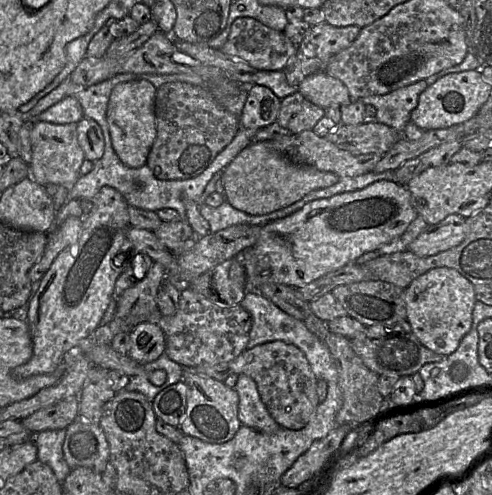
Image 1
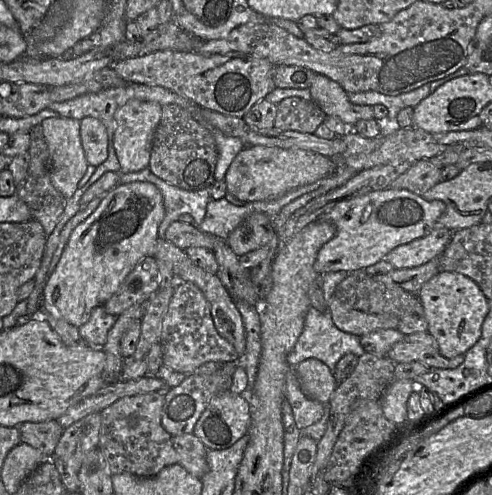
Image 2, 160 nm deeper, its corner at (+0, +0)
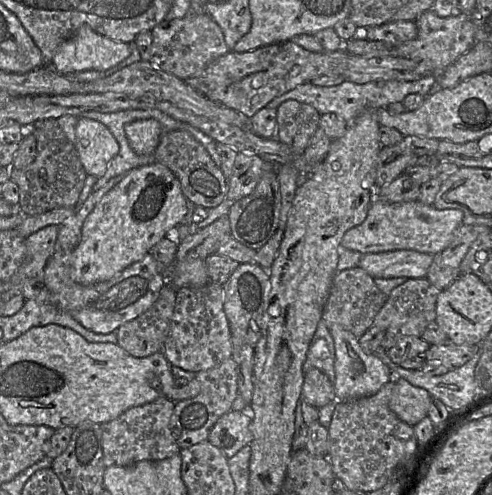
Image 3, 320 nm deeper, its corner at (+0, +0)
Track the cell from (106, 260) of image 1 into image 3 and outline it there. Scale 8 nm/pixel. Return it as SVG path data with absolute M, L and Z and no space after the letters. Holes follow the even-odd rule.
M154 162L129 171L102 197L83 223L81 239L71 255L75 281L82 285L108 281L131 264L142 260L157 242L181 223L187 213L186 203L179 180L163 164Z

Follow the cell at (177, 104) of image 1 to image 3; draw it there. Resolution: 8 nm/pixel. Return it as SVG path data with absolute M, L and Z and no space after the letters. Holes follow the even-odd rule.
M177 129L163 133L154 151L154 157L155 162L163 164L173 172L186 199L194 205L210 209L226 198L227 183L223 173L215 165L207 149L188 131Z

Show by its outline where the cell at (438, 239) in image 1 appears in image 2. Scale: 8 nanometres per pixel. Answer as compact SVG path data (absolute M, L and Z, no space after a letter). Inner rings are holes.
M436 226L427 235L394 248L383 259L396 269L421 266L441 255L450 243L453 232L446 227Z

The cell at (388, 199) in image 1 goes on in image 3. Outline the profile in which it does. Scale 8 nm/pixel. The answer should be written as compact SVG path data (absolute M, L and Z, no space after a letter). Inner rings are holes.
M375 197L364 222L347 230L340 246L363 255L394 250L415 250L435 255L448 247L454 231L462 225L463 216L461 210L437 210L419 200L390 203Z

